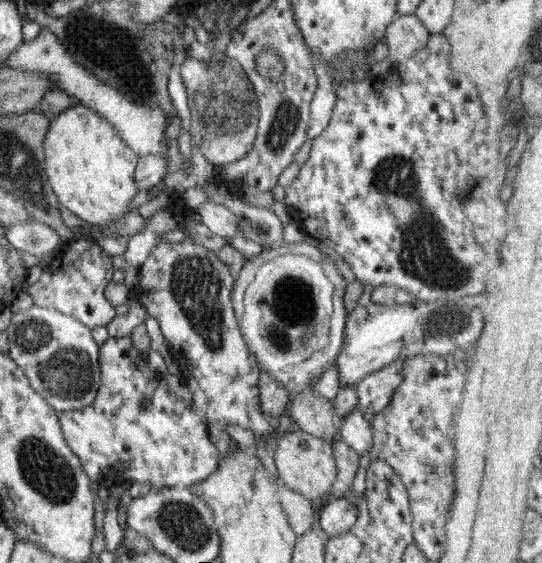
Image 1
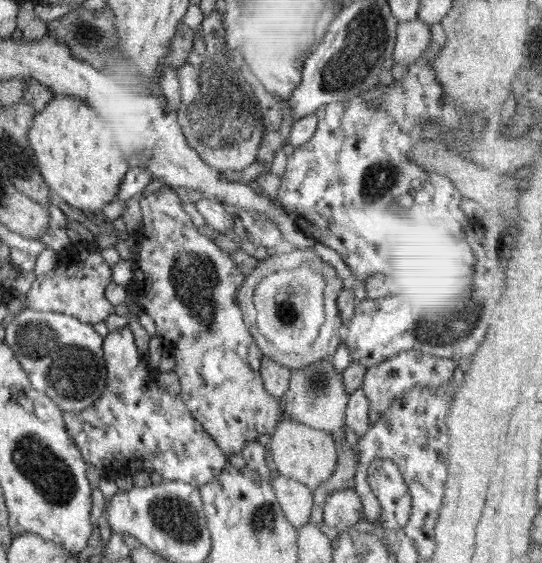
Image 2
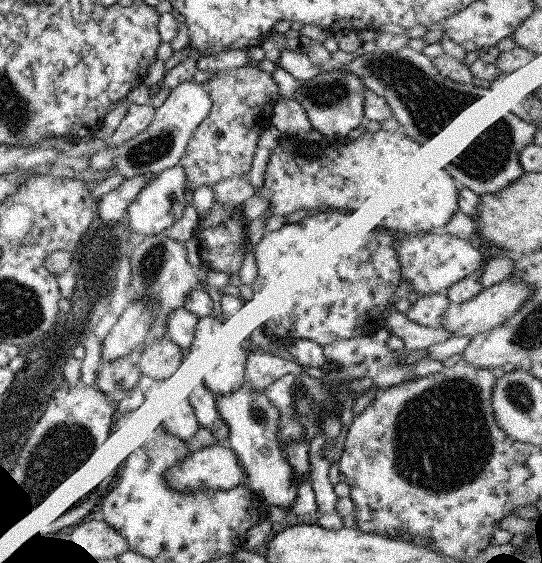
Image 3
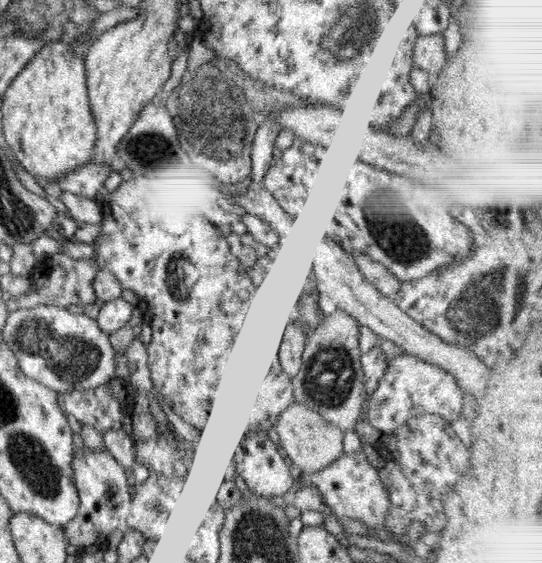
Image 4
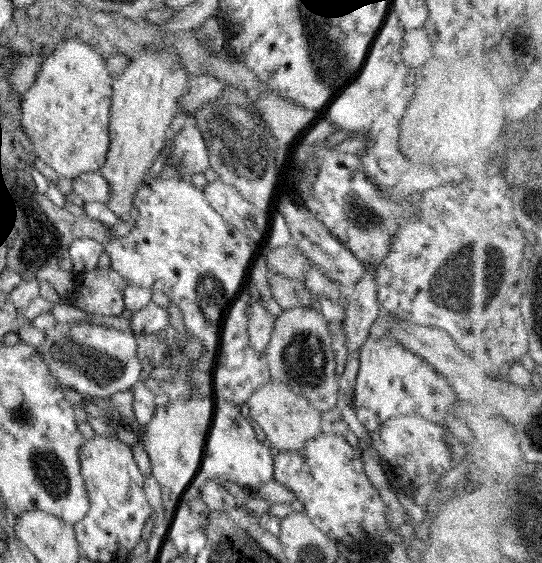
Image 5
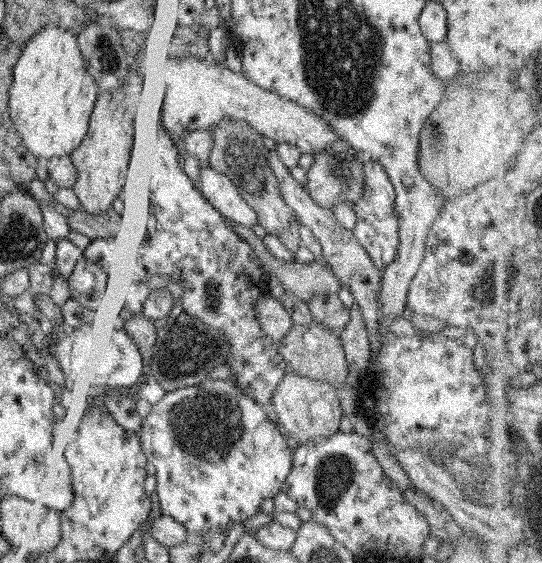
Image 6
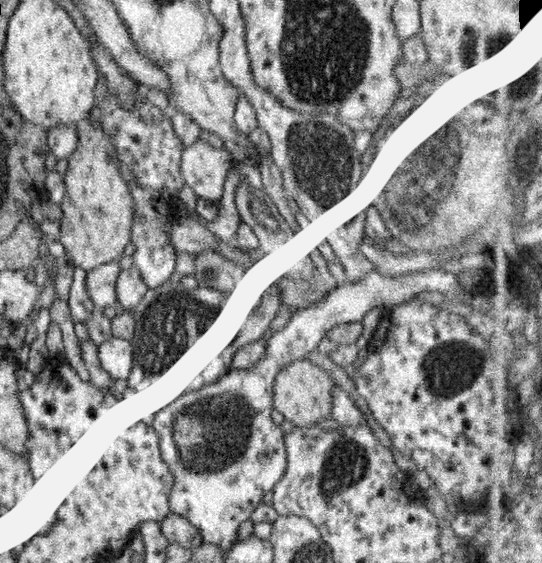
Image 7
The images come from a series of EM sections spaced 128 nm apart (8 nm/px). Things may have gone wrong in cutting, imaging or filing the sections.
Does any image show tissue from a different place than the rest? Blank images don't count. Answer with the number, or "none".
3

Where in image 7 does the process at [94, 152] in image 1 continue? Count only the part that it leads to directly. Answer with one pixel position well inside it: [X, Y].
[50, 77]

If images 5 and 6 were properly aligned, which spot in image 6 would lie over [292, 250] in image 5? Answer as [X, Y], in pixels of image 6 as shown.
[319, 260]

